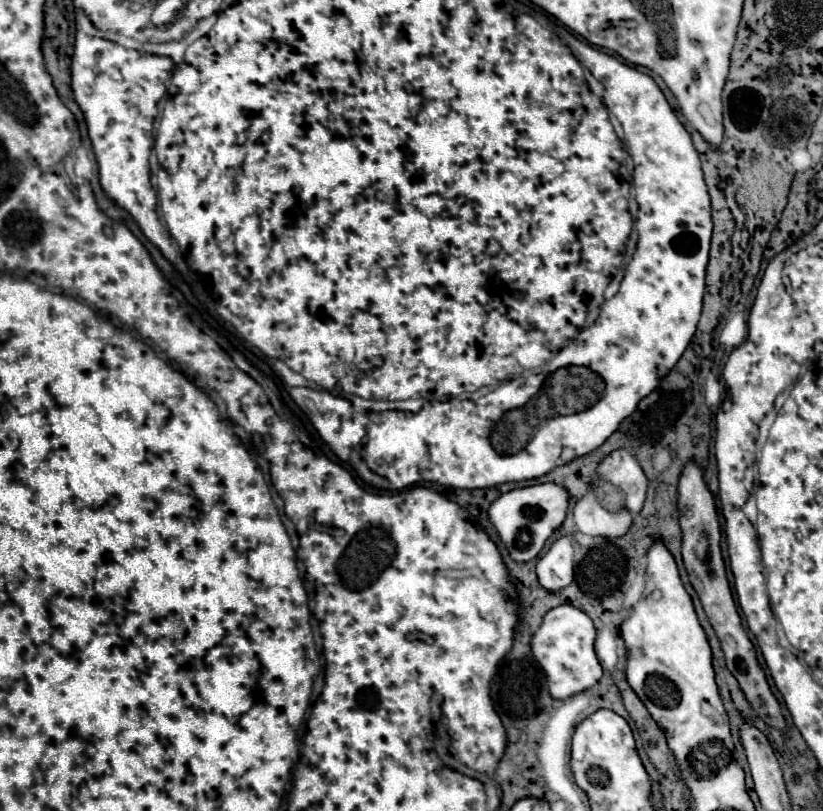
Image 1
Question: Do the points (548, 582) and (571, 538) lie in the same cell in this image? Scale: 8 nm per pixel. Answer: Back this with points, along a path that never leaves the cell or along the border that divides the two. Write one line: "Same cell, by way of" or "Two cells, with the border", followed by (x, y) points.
Same cell, by way of (545, 569)

